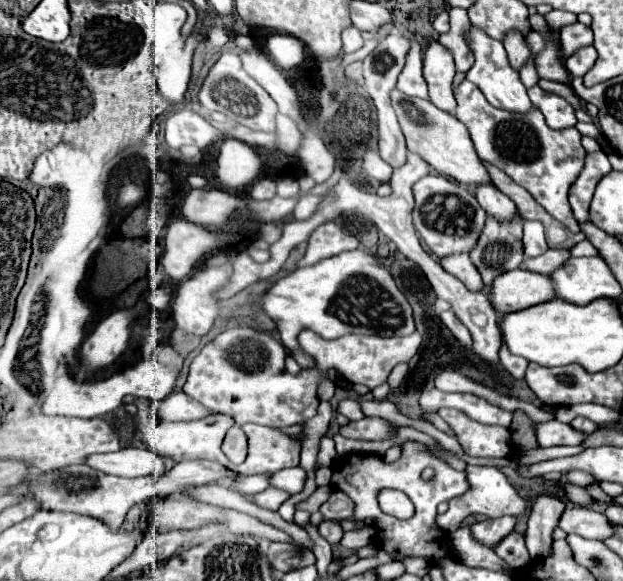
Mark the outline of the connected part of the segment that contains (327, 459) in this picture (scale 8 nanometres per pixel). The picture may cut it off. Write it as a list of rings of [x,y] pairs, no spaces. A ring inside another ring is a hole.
[[[323,437],[321,439],[321,451],[319,451],[319,459],[317,459],[317,467],[331,467],[333,459],[337,457],[335,453],[335,443],[331,437]]]

